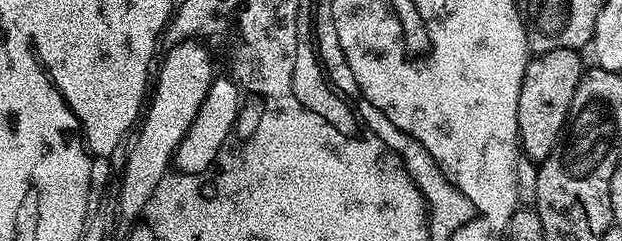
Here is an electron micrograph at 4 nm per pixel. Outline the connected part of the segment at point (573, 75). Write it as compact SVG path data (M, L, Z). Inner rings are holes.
M559 48L530 57L523 76L523 84L519 88L517 105L517 136L526 159L540 164L553 151L553 145L565 127L565 118L569 114L575 88L583 73L581 56L578 51Z

